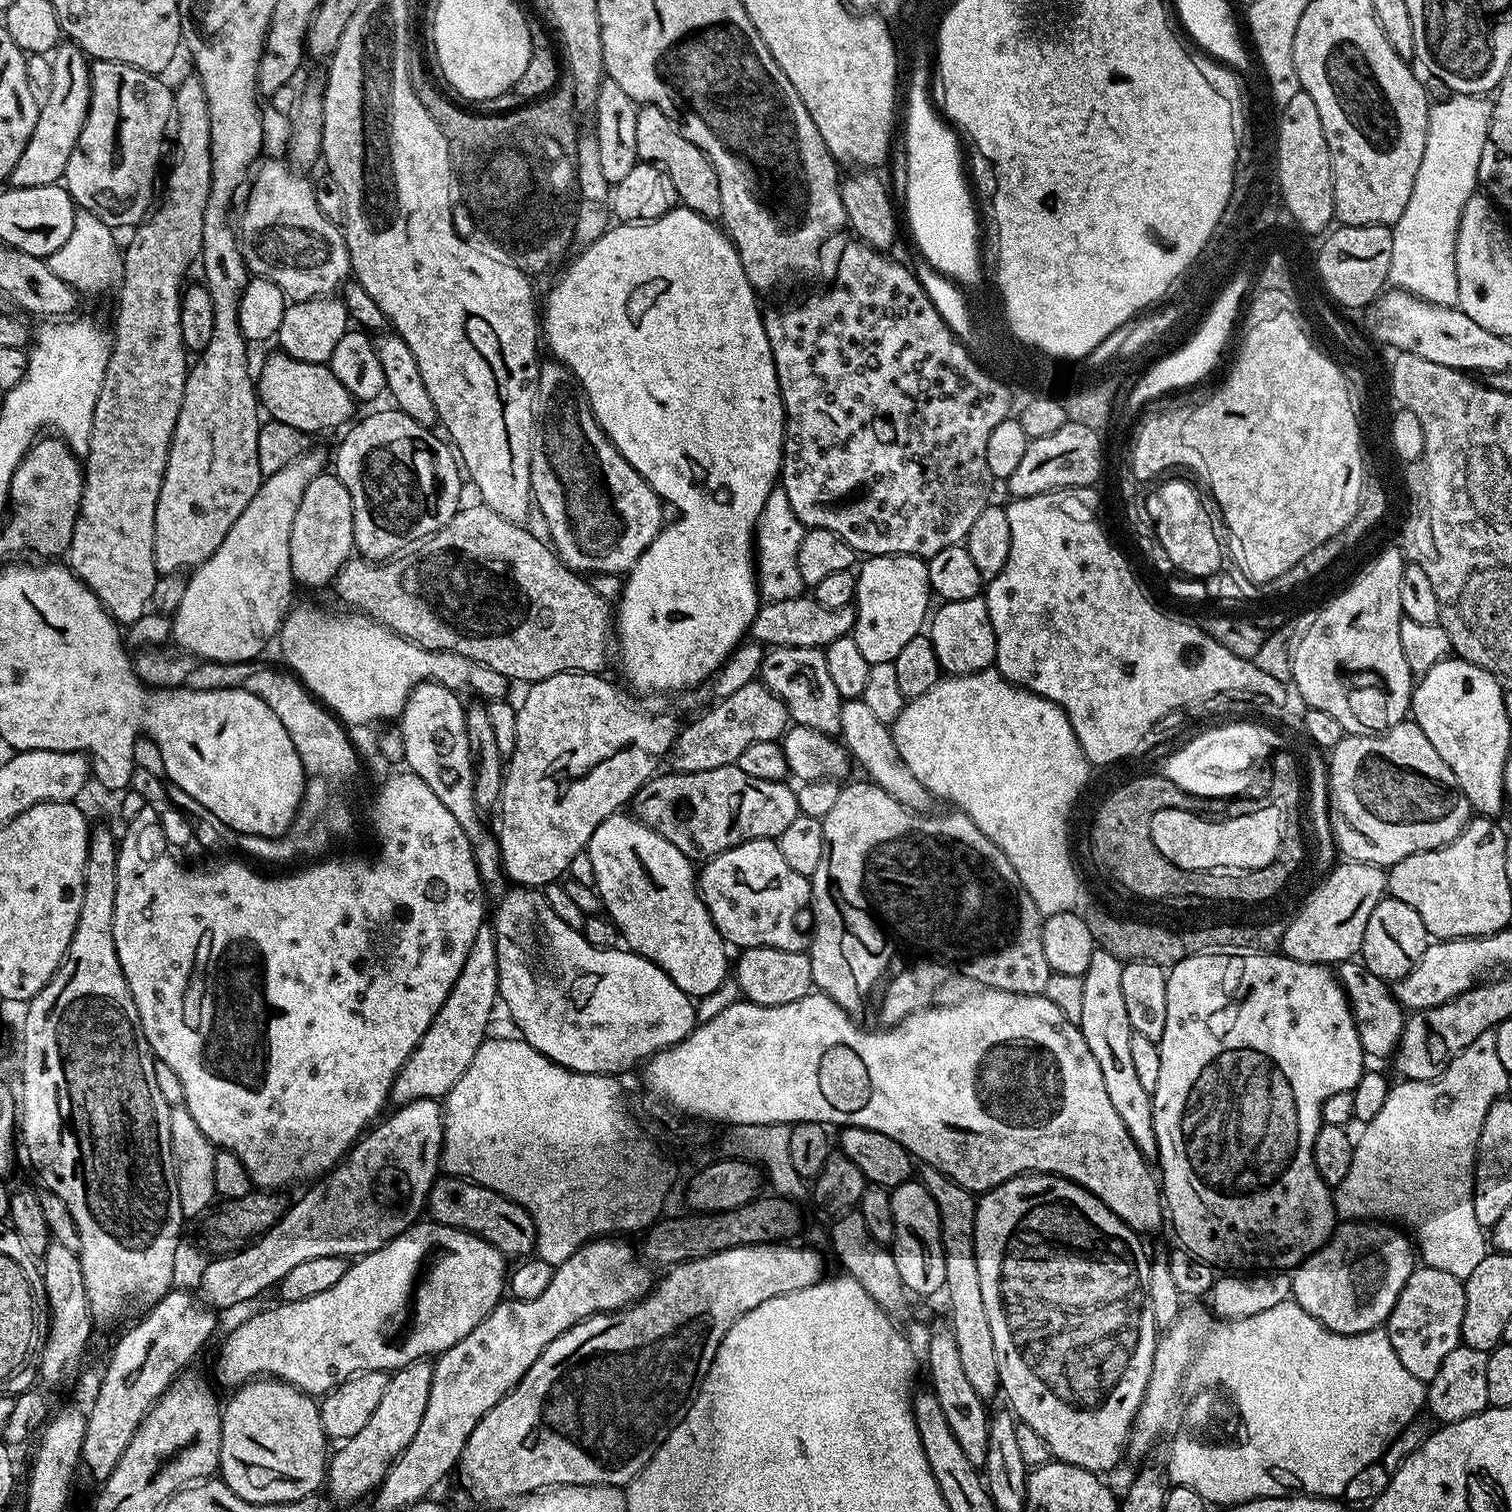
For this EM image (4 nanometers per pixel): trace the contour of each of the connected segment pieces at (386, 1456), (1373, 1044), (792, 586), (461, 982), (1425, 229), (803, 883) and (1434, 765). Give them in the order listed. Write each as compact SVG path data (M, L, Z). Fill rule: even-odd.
M431 1359L415 1360L391 1373L386 1382L386 1390L378 1402L374 1414L366 1421L366 1426L358 1430L350 1439L343 1441L340 1448L331 1453L326 1465L326 1492L340 1504L352 1504L364 1495L373 1493L384 1480L390 1466L406 1446L410 1438L418 1434L422 1414L426 1414L426 1401L430 1398L432 1381Z
M1359 959L1341 960L1338 965L1338 979L1348 996L1348 1005L1352 1007L1352 1017L1362 1042L1365 1057L1384 1060L1393 1055L1404 1033L1405 1009L1396 1001L1396 995L1389 981L1378 978Z
M782 486L772 488L760 521L756 523L754 537L758 591L765 601L794 598L805 591L806 586L798 570L798 546L802 546L805 531L804 523L798 514L794 514L794 506L790 506L790 498L786 498L786 490Z
M491 923L480 925L478 934L474 934L474 943L466 962L432 1025L422 1034L416 1049L406 1058L402 1070L392 1080L390 1100L393 1105L409 1104L415 1100L435 1100L448 1095L448 1091L466 1074L478 1046L489 1035L488 1023L492 1020L492 1011L498 1008L498 950L496 935L492 932Z
M1453 94L1448 102L1432 104L1428 109L1426 150L1410 202L1402 218L1391 225L1394 254L1390 254L1388 284L1393 289L1409 292L1431 304L1456 304L1456 231L1466 202L1478 188L1478 162L1486 146L1492 117L1492 100L1487 95Z
M748 840L744 844L713 856L699 869L698 887L714 926L729 945L737 944L737 949L740 950L777 948L791 952L802 952L809 947L809 933L803 932L796 925L796 919L799 918L803 908L805 911L809 907L812 886L809 877L798 874L798 870L790 870L786 858L782 858L782 850L776 840Z
M1405 718L1400 724L1394 725L1389 732L1382 732L1375 736L1346 734L1340 739L1338 746L1334 746L1330 750L1330 759L1327 761L1327 765L1329 821L1332 823L1332 832L1335 836L1339 855L1349 861L1358 864L1391 866L1402 862L1402 858L1406 858L1410 854L1434 850L1454 842L1454 838L1458 838L1461 830L1468 827L1470 823L1470 809L1466 794L1462 794L1450 766L1446 766L1446 762L1442 762L1442 758L1438 758L1438 750L1434 750L1434 746L1430 746L1430 738L1426 738L1426 734L1422 734L1422 730L1416 725L1416 721L1411 718Z

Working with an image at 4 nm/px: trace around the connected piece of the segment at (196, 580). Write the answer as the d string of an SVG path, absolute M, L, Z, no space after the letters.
M309 450L301 454L298 458L294 458L294 462L289 462L286 466L282 466L282 470L278 470L278 474L270 474L269 476L263 477L260 482L260 489L258 494L254 494L254 498L250 498L250 506L246 506L246 510L242 510L242 514L238 514L238 518L234 522L234 526L230 526L230 531L227 532L226 538L222 538L222 546L218 546L218 550L214 550L214 554L210 554L210 558L206 558L206 562L202 562L196 569L187 577L188 585L186 586L186 594L182 594L182 602L178 606L178 610L171 617L172 622L172 634L171 639L174 641L175 647L183 650L185 653L198 656L201 661L216 661L218 663L242 663L244 661L255 661L260 651L267 646L268 643L273 643L274 637L279 633L280 625L286 615L286 609L289 607L290 601L288 601L288 595L291 594L292 588L294 589L294 581L292 578L292 567L290 566L290 534L294 530L294 514L298 514L298 505L302 502L302 494L306 494L306 486L310 486L310 482L315 476L321 475L325 471L324 468L324 456L320 452L315 450Z

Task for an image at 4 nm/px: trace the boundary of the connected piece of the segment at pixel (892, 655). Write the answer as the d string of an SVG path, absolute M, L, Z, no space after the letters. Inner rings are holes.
M869 556L864 569L856 576L856 595L854 607L856 610L856 625L850 635L858 642L858 650L865 656L866 662L892 662L898 658L898 653L910 642L910 638L921 635L923 626L930 616L928 596L932 592L928 577L927 563L919 556ZM892 568L916 568L916 576L912 572L895 572Z

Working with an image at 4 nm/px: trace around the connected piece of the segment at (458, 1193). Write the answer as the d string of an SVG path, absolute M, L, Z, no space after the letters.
M441 1175L432 1183L432 1189L428 1191L426 1212L435 1223L445 1224L451 1228L457 1228L463 1232L469 1232L475 1236L481 1236L486 1242L493 1244L506 1258L524 1258L536 1247L536 1227L530 1218L530 1214L520 1204L514 1203L510 1198L498 1194L481 1184L475 1184L473 1180L461 1180L458 1176Z

